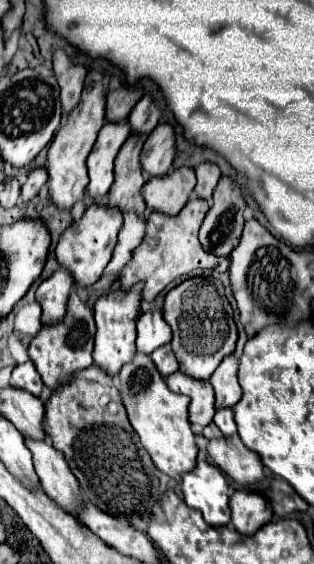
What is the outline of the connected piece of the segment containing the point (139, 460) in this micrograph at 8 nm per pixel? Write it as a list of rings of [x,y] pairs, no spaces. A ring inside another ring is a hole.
[[[97,364],[77,370],[69,382],[57,386],[49,400],[45,402],[45,420],[43,420],[45,434],[51,438],[51,444],[61,450],[67,458],[67,464],[75,478],[79,480],[79,486],[83,494],[103,512],[107,514],[153,514],[157,508],[157,500],[161,494],[161,484],[157,478],[157,468],[147,454],[147,450],[141,446],[133,426],[127,420],[127,412],[121,406],[121,398],[117,394],[117,388],[113,386],[111,376],[99,368]]]

